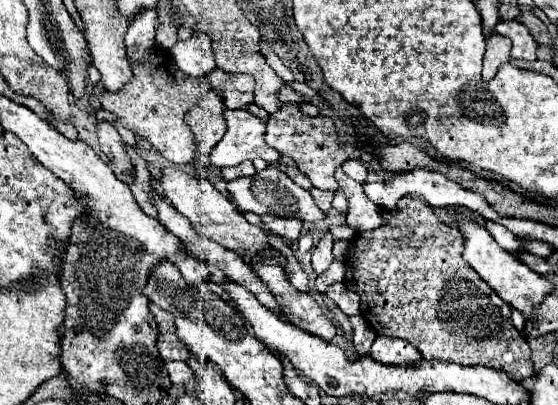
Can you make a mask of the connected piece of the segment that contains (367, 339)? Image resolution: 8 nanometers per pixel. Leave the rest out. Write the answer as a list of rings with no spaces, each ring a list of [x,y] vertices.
[[[352,315],[350,317],[350,323],[352,323],[352,329],[354,329],[354,335],[352,335],[352,341],[354,341],[354,349],[358,355],[366,355],[370,357],[370,347],[372,347],[372,341],[376,337],[374,329],[364,321],[362,315]]]

